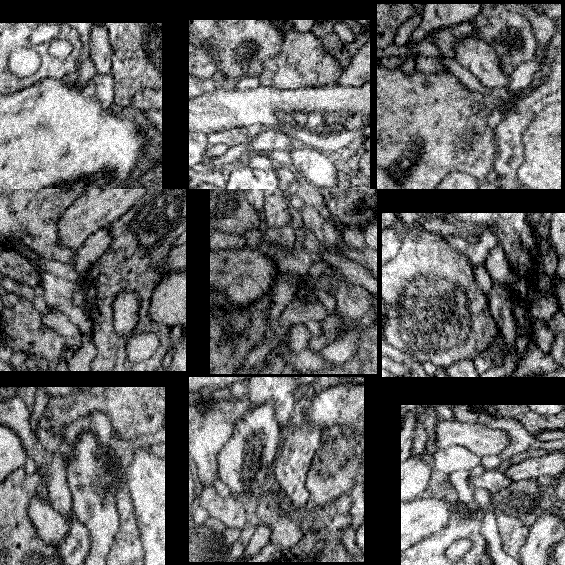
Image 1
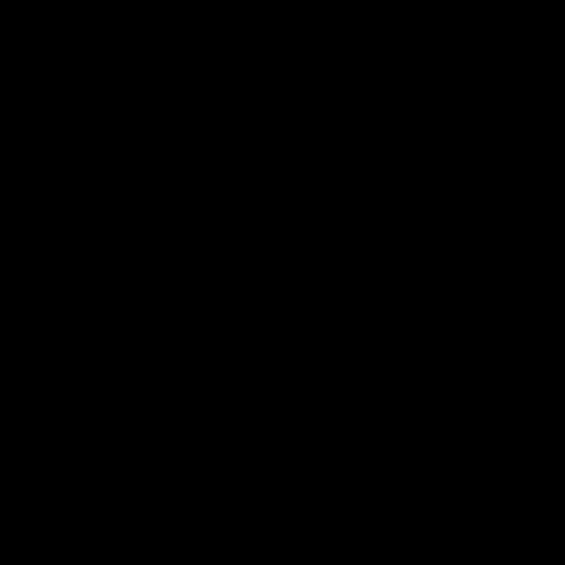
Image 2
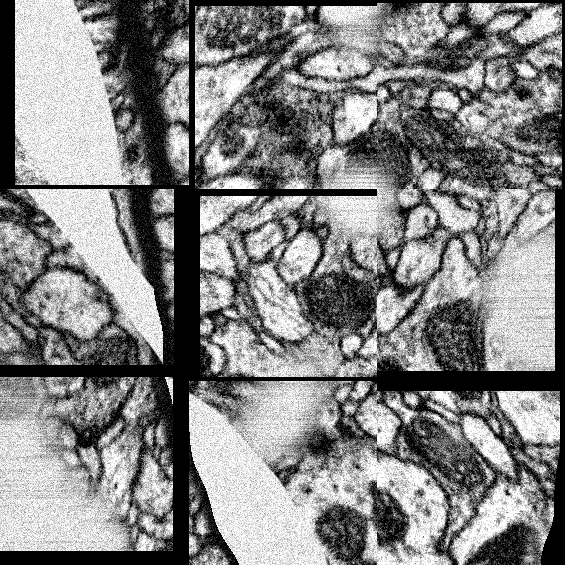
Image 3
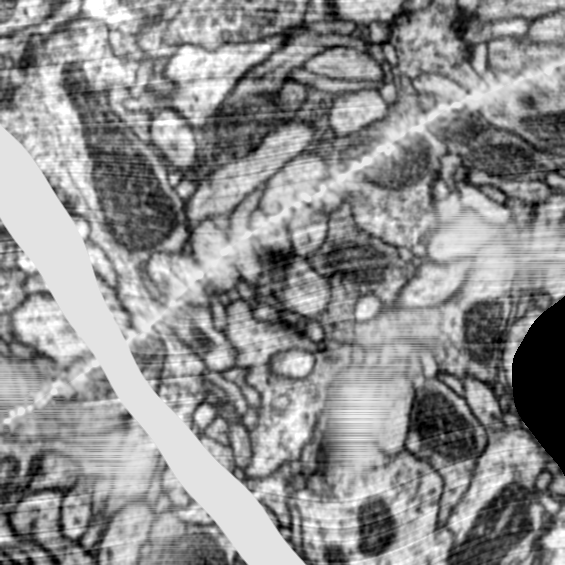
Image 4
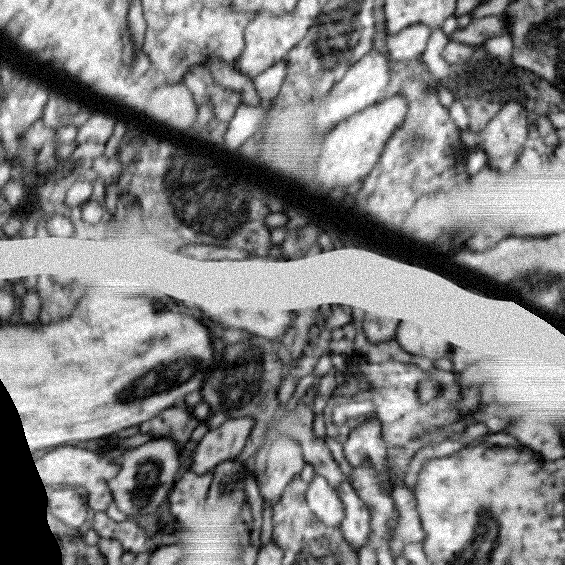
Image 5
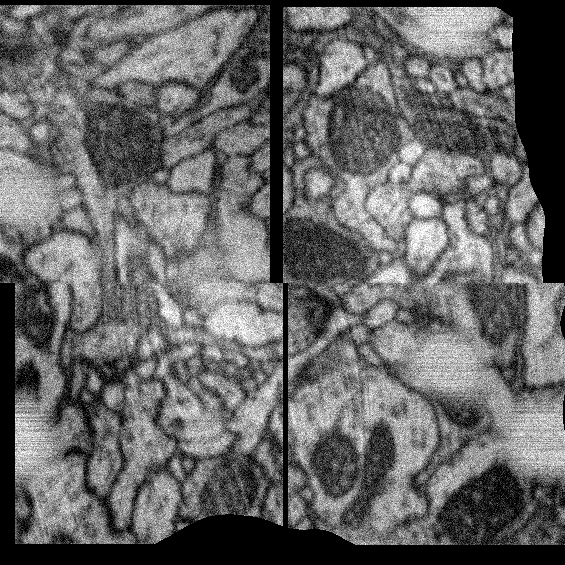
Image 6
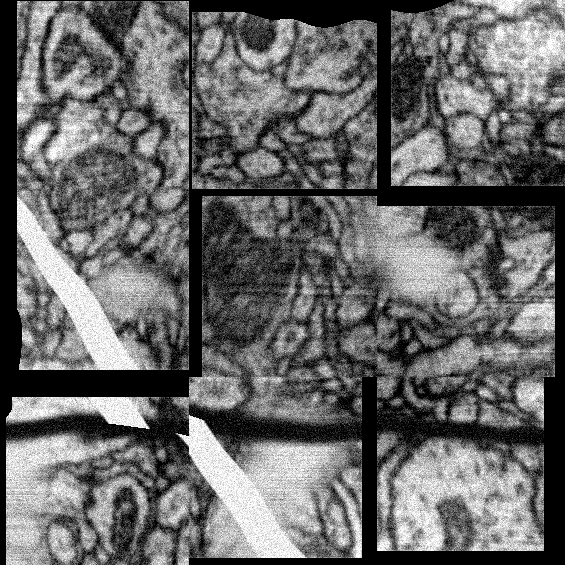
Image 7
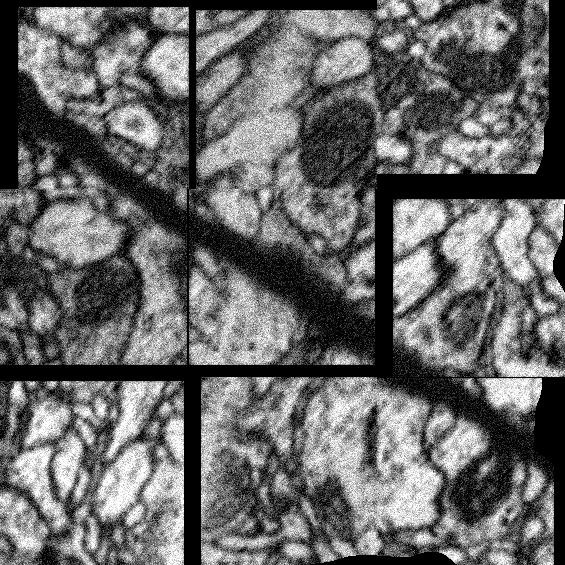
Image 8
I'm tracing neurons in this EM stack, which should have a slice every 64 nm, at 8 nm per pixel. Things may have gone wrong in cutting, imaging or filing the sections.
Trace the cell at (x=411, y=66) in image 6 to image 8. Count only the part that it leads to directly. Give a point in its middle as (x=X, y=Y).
(x=326, y=175)

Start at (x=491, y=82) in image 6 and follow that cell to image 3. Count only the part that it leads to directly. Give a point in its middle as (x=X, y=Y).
(x=499, y=75)

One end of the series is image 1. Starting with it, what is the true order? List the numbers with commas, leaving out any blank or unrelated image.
1, 5, 7, 8, 4, 3, 6

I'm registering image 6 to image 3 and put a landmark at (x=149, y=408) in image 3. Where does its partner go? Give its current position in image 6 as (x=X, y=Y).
(x=169, y=352)

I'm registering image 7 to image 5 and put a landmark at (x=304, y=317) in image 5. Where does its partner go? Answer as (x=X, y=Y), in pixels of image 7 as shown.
(x=276, y=391)

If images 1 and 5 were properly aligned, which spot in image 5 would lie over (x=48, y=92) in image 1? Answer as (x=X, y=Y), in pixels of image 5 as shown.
(x=101, y=300)

